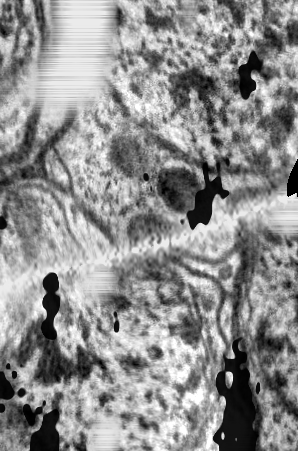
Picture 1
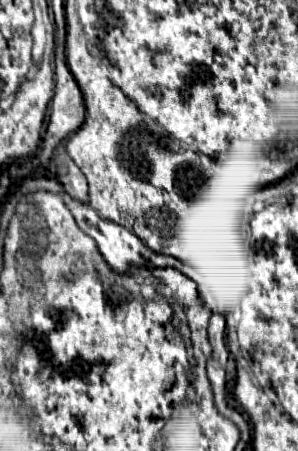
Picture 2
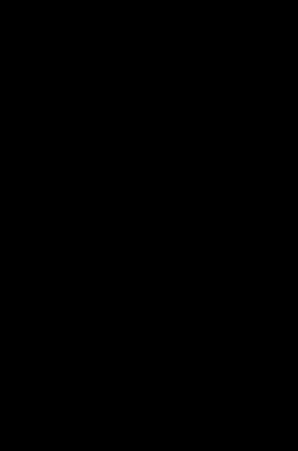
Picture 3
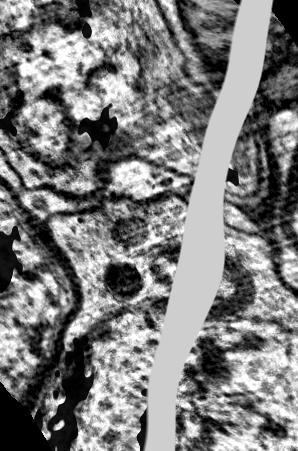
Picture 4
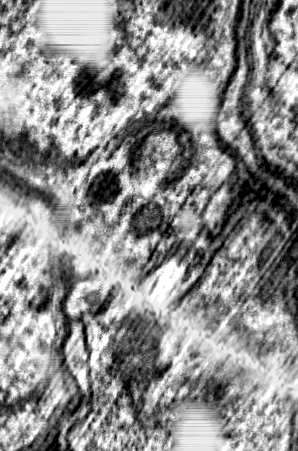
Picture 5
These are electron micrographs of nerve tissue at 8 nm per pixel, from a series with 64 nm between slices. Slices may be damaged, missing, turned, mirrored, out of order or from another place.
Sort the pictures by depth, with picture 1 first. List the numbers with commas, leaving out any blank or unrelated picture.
1, 2, 4, 5

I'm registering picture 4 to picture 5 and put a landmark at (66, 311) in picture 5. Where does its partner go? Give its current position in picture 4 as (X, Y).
(15, 195)

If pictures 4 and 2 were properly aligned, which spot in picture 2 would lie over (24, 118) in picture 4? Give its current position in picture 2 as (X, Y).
(166, 374)

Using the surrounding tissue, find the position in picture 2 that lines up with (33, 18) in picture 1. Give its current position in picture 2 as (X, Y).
(43, 14)

